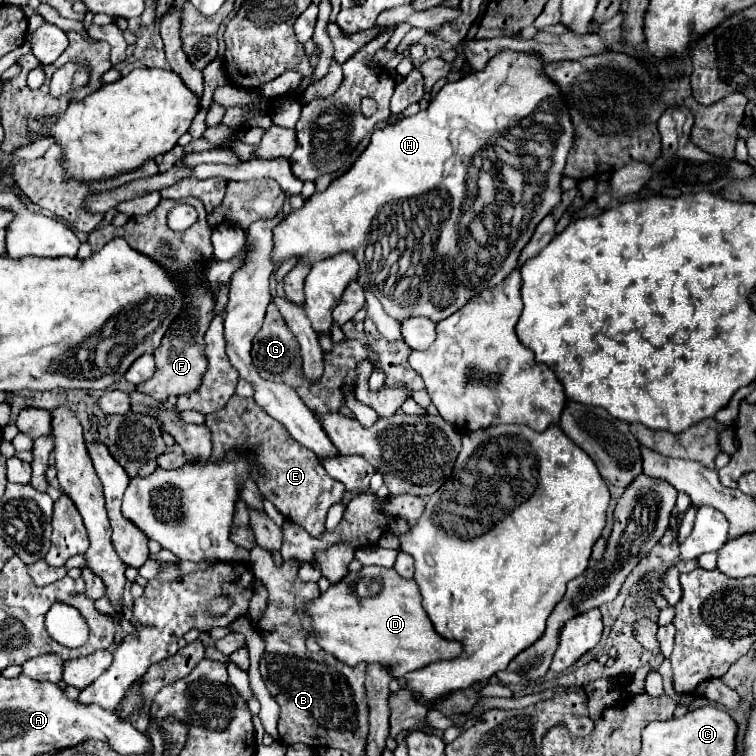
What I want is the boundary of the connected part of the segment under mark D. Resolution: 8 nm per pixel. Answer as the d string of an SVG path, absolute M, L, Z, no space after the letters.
M362 566L360 572L348 572L340 582L330 584L326 592L320 592L318 598L304 604L302 612L310 616L310 634L316 636L316 642L322 650L338 658L340 662L380 662L390 668L392 678L402 678L404 674L418 670L436 660L450 660L460 654L460 644L454 640L444 640L432 628L430 618L422 608L422 596L414 580L404 580L394 568Z

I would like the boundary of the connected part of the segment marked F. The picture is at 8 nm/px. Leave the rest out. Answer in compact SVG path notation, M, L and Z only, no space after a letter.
M188 198L184 202L198 210L198 220L188 228L188 230L192 230L192 228L198 230L198 240L196 242L190 242L192 234L188 230L174 232L166 224L168 212L178 204L176 200L162 200L150 214L134 216L122 228L114 228L112 224L110 226L100 226L94 232L90 232L90 238L88 238L88 244L92 246L92 252L102 250L102 246L108 244L114 238L124 238L132 248L136 248L138 252L142 252L144 256L148 256L156 264L160 264L174 278L174 282L180 286L180 290L184 294L186 306L184 306L182 316L178 316L172 322L170 330L162 338L160 348L154 350L156 374L148 382L138 384L138 392L144 392L144 394L152 396L154 400L158 400L158 402L166 402L168 396L180 396L180 394L194 392L202 384L202 376L206 372L204 334L208 330L208 324L214 318L214 304L216 304L216 296L212 296L212 290L208 288L208 284L204 280L204 268L206 268L208 260L214 258L214 248L212 248L212 242L210 242L212 228L206 222L206 210L204 210L204 204L200 200Z

